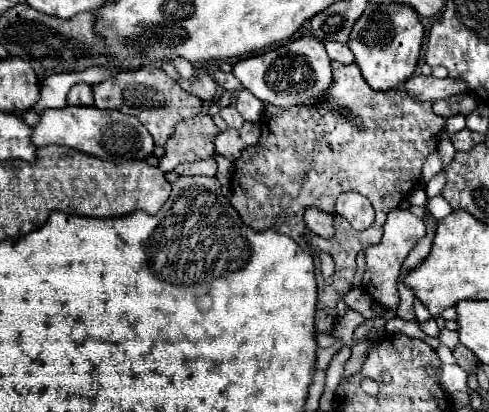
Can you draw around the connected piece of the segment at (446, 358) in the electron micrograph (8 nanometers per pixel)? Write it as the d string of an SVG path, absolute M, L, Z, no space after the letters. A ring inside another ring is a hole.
M444 351L442 355L442 372L440 376L440 385L444 391L454 393L455 391L468 391L468 374L454 363L454 357L448 355L450 351ZM446 353L446 355L444 355Z

